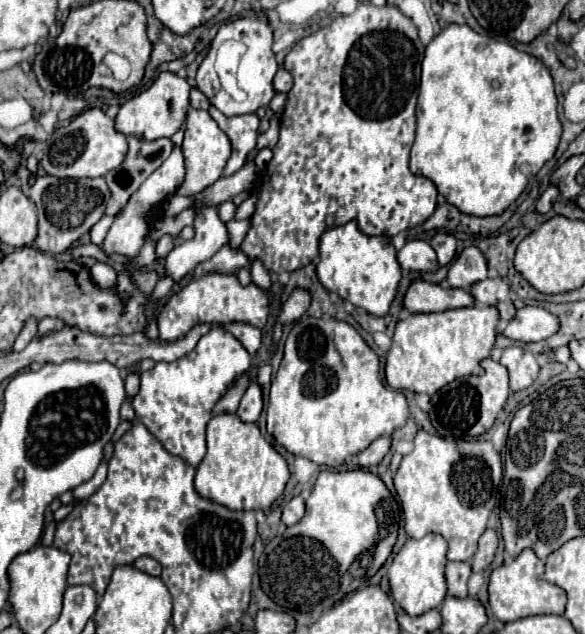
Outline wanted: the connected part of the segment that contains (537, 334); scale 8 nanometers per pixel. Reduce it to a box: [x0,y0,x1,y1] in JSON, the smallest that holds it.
[502,307,558,341]

